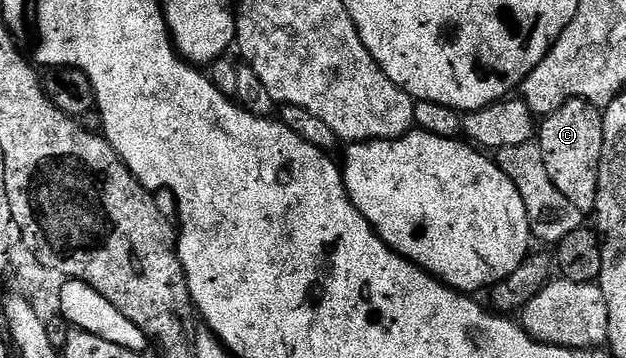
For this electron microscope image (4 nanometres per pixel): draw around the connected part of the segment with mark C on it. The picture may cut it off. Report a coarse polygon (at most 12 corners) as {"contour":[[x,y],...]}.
{"contour":[[570,98],[537,130],[549,180],[597,204],[603,116]]}

